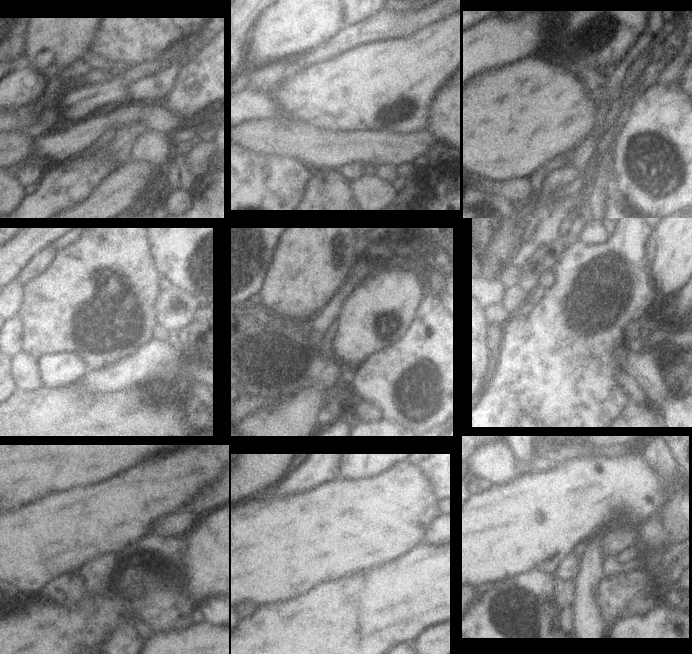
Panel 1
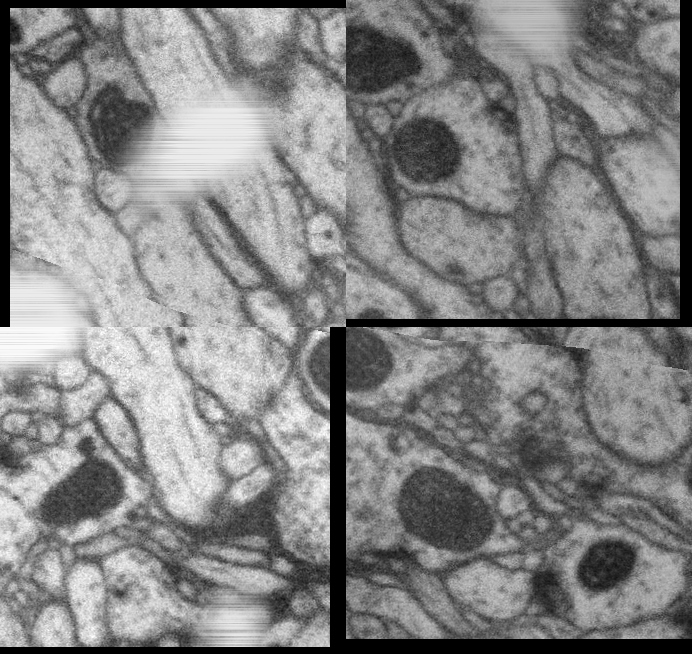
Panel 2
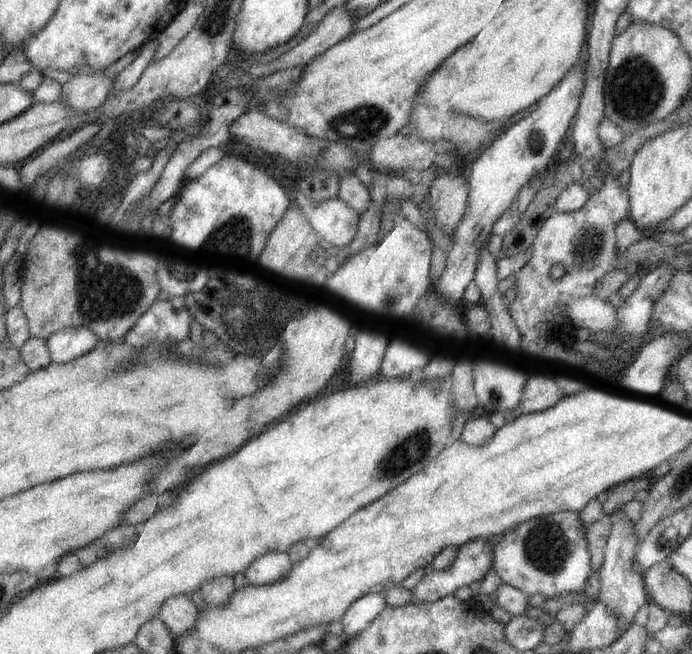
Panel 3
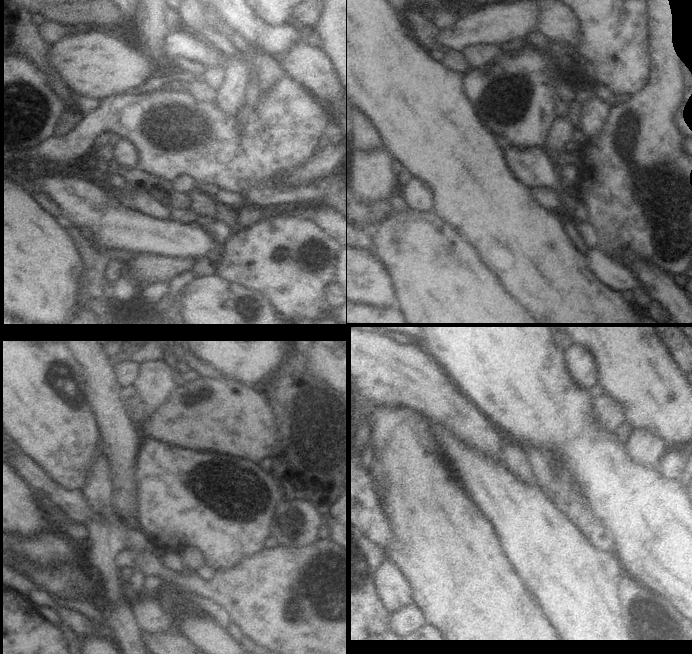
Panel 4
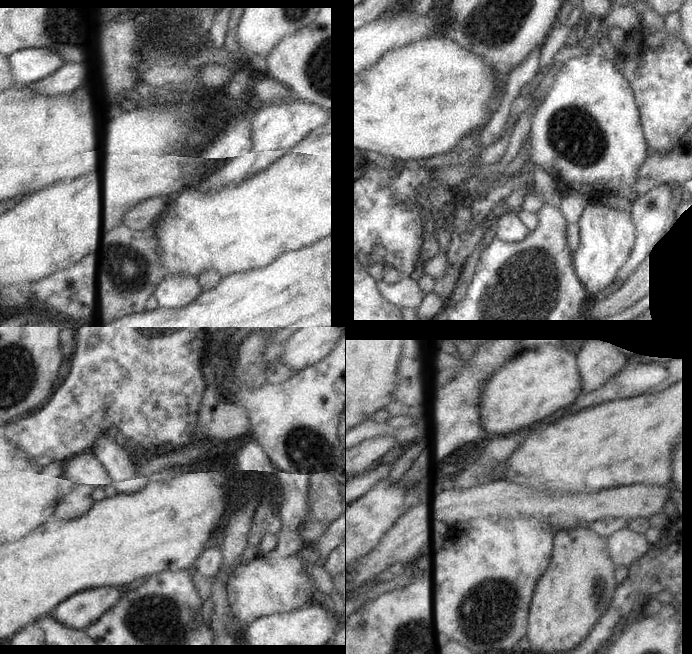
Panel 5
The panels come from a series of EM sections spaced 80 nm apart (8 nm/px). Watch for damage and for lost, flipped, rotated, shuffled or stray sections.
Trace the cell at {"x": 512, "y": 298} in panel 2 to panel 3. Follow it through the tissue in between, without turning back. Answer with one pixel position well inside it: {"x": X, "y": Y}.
{"x": 334, "y": 221}

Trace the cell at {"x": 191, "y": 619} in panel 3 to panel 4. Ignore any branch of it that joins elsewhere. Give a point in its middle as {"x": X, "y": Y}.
{"x": 645, "y": 447}

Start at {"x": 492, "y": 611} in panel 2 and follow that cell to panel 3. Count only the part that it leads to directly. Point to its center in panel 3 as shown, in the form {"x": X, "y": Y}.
{"x": 665, "y": 173}

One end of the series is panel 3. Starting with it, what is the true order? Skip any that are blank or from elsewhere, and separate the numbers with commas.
3, 4, 1, 5, 2

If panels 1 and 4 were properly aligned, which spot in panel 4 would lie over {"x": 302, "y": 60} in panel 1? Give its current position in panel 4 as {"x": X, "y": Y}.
{"x": 43, "y": 488}

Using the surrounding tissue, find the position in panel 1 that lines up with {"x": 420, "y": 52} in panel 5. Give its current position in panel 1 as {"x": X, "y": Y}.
{"x": 506, "y": 70}

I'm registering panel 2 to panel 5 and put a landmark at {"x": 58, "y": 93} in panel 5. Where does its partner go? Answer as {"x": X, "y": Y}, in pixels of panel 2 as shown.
{"x": 304, "y": 55}

